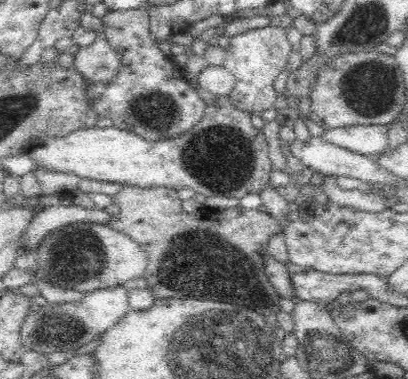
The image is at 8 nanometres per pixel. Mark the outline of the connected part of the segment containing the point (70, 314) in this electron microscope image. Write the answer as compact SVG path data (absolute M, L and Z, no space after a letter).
M125 286L99 288L85 292L82 294L81 301L78 302L64 304L47 302L45 305L40 305L39 309L29 309L21 326L20 342L23 347L37 351L39 354L77 350L119 323L129 308Z

